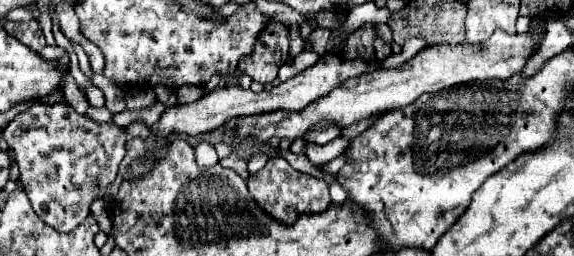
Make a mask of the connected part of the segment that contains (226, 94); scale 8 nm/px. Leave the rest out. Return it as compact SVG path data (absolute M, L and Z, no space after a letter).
M325 54L317 60L317 64L309 66L305 72L289 78L287 82L281 82L279 86L273 86L271 90L263 90L263 92L253 92L253 90L243 90L239 86L225 86L225 88L217 88L209 94L205 94L203 98L199 98L197 102L193 104L179 104L179 106L171 106L167 108L159 122L155 126L145 126L141 122L135 122L135 124L129 124L127 126L127 134L131 138L139 136L139 138L147 138L147 134L155 134L155 136L169 136L171 132L183 132L183 134L201 134L201 132L211 132L215 130L217 126L221 126L223 122L231 120L231 118L239 118L239 116L249 116L249 114L259 114L259 112L275 112L275 110L291 110L291 112L301 112L311 100L317 100L319 96L327 94L329 88L335 88L335 84L341 84L343 80L349 80L349 78L355 78L355 76L361 76L365 72L371 72L373 70L373 64L371 68L367 68L367 64L363 64L361 60L337 60L335 54Z

